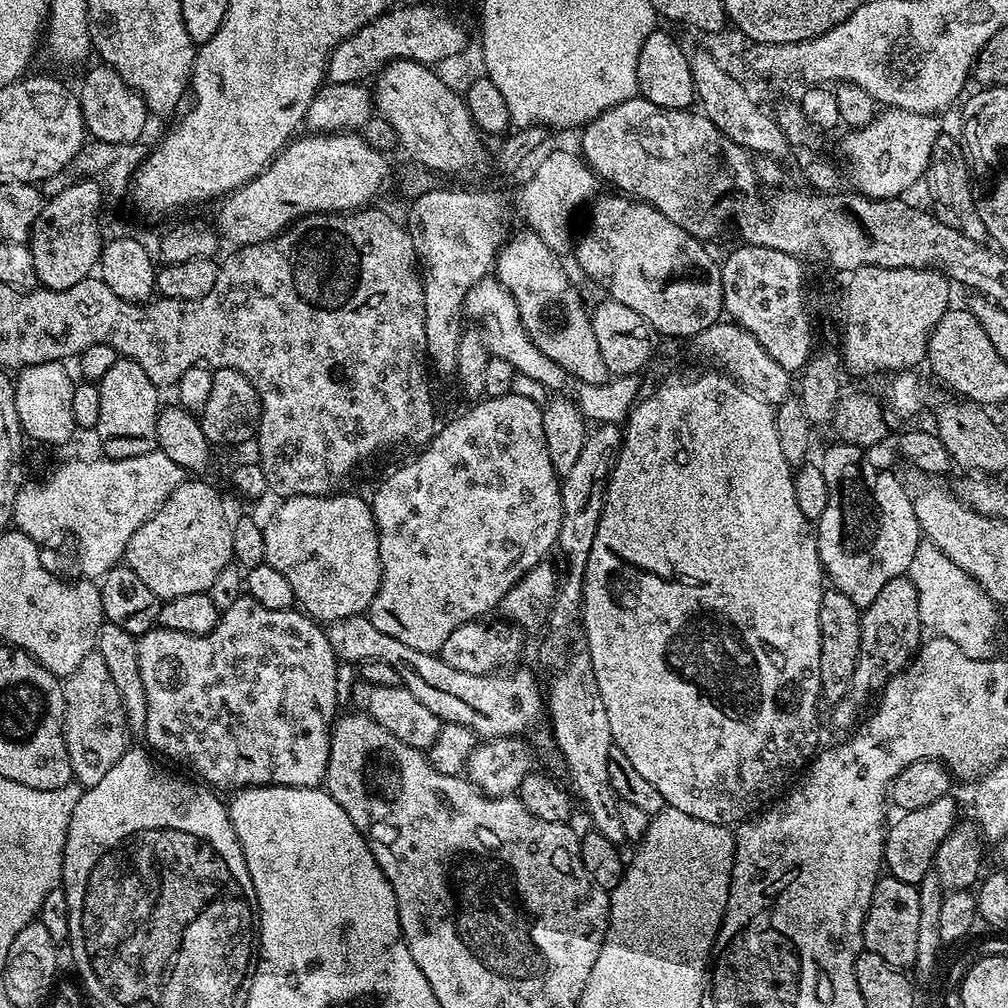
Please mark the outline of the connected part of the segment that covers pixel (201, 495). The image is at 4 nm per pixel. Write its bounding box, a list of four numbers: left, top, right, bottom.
[126,478,232,602]

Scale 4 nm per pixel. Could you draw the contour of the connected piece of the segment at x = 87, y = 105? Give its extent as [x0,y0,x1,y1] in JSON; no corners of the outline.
[78,62,150,143]

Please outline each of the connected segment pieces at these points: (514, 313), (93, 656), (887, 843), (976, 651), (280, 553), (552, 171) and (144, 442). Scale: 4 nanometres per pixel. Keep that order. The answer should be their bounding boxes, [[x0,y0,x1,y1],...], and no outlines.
[[462,274,582,394],[62,651,130,789],[884,795,958,885],[906,542,1000,662],[263,494,380,622],[516,152,598,253],[94,358,162,460]]

